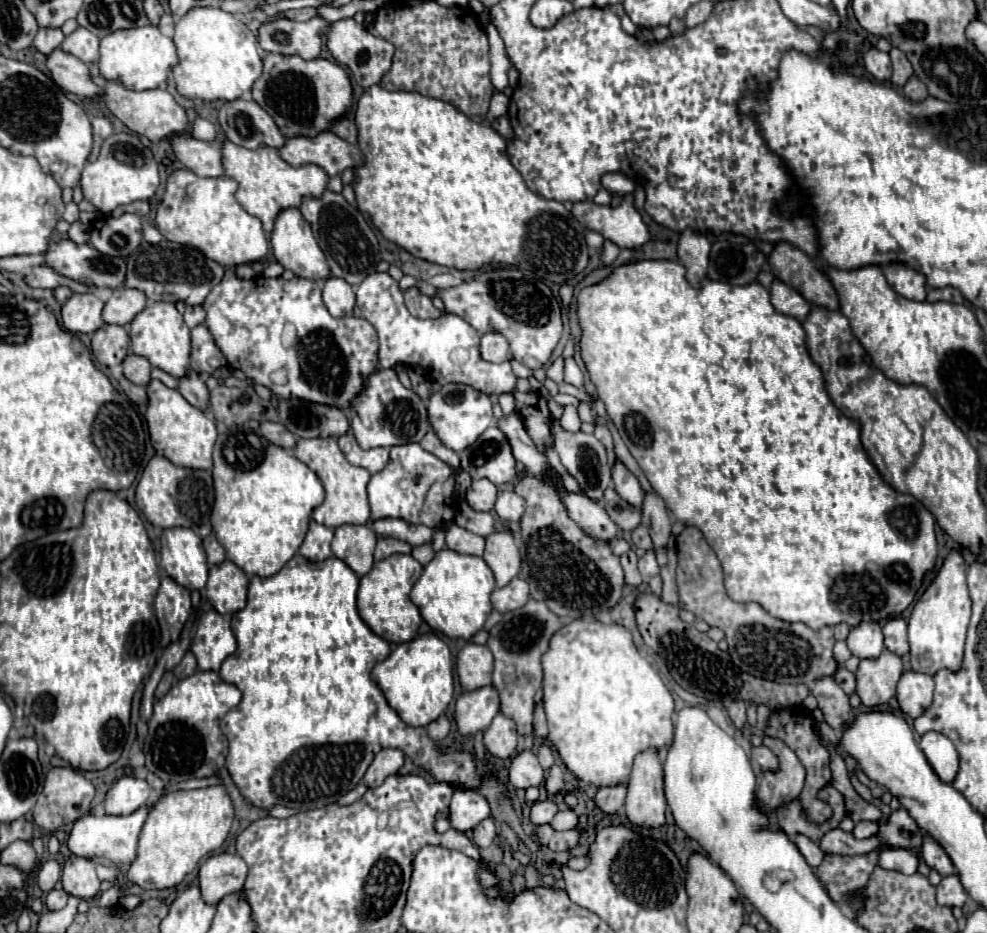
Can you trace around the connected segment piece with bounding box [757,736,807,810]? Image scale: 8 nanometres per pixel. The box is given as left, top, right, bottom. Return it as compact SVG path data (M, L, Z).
M765 736L763 744L779 756L779 772L763 774L763 778L759 780L757 798L767 810L775 810L777 806L791 802L801 794L807 774L797 754L783 740Z

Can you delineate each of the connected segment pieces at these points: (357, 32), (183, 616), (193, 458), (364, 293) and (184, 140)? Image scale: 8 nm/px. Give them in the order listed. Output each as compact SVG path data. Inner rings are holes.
M343 18L339 22L331 22L327 30L327 50L329 54L341 64L347 66L355 78L355 82L367 90L373 84L379 84L381 76L389 70L395 46L383 38L375 38L371 32L365 30L363 24L357 24L353 18Z
M161 578L161 592L157 592L154 600L154 612L161 632L160 644L167 646L175 642L183 630L183 624L189 618L191 610L191 596L189 590L179 586L173 578Z
M159 380L147 384L147 412L145 412L151 446L159 456L165 456L177 466L193 470L209 470L213 466L211 452L217 440L217 428L211 416L191 406L177 390L167 388Z
M371 274L367 276L357 288L357 304L353 308L353 316L355 318L365 318L379 336L379 364L381 368L393 368L397 362L409 366L409 368L421 368L425 372L429 372L429 380L431 382L439 382L441 386L449 384L449 382L457 382L457 384L467 384L473 386L475 390L483 392L483 394L501 394L501 392L515 392L515 382L517 376L511 370L511 364L491 364L485 362L479 354L479 334L477 330L467 324L463 318L459 316L439 316L439 318L429 318L429 320L421 320L409 314L409 310L403 304L403 292L399 290L399 284L387 274Z
M187 134L171 136L175 156L197 176L223 176L221 142L205 142Z

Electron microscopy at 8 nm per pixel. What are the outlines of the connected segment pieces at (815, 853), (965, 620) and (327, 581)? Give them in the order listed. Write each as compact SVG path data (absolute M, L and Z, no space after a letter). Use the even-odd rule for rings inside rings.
M795 834L795 836L793 836L793 842L797 844L799 852L805 856L805 860L807 860L813 868L817 868L817 866L821 864L825 852L823 852L811 838L807 838L807 836L803 836L803 834Z
M957 548L949 552L937 576L931 580L923 596L909 616L909 644L911 644L911 668L925 674L935 674L939 668L959 670L963 660L963 644L971 618L971 598L965 582L965 562Z
M295 554L275 576L269 578L251 578L249 584L249 596L247 596L247 606L243 610L239 610L237 614L233 614L231 620L231 628L233 634L237 638L237 650L235 654L227 656L225 662L221 664L221 678L229 684L235 684L241 692L243 692L243 700L237 708L233 708L231 712L225 714L225 718L221 720L221 730L229 740L229 754L227 754L227 770L235 782L235 786L241 790L243 798L247 798L253 806L257 808L269 808L275 804L287 806L287 808L295 808L295 810L315 810L315 808L323 808L329 806L333 802L339 800L339 796L347 794L349 790L353 790L357 786L357 782L363 778L365 770L369 768L371 760L373 760L373 746L375 750L381 748L399 748L407 758L411 758L417 766L425 768L437 782L447 782L453 788L463 788L463 790L471 790L471 788L479 788L481 786L481 776L477 774L477 766L475 766L475 758L467 752L459 752L455 748L447 748L441 750L429 736L425 728L411 728L407 726L397 714L395 710L391 710L391 706L387 704L383 692L377 688L377 684L371 680L371 670L373 666L387 658L387 654L391 652L389 642L385 642L383 638L379 638L361 618L357 612L357 604L355 604L355 596L357 596L357 586L359 586L359 576L339 558L327 558L319 564L309 562L307 558L303 558L301 554Z

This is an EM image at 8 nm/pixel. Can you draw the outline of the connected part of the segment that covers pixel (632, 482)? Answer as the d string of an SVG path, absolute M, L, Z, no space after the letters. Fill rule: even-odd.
M617 462L615 468L613 468L613 486L615 486L617 494L619 494L625 502L629 502L629 504L635 506L635 508L641 508L645 492L643 492L643 488L639 486L637 478L635 478L621 462Z

